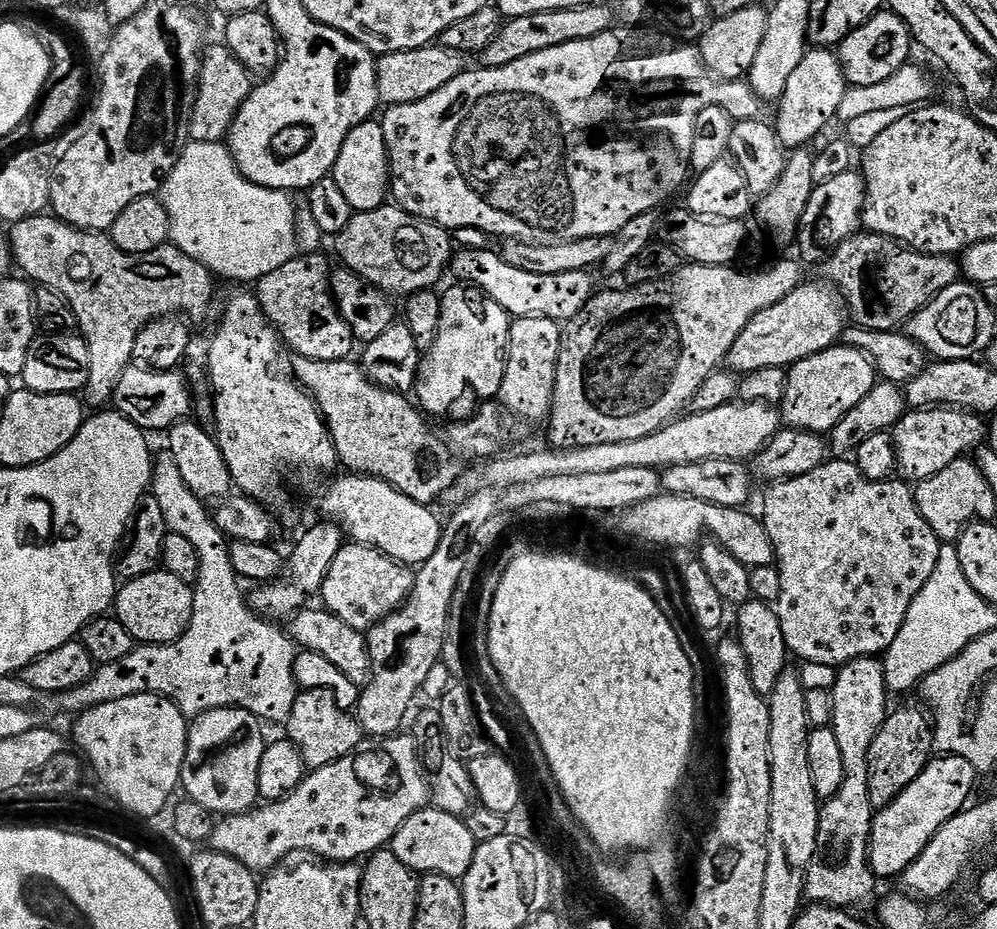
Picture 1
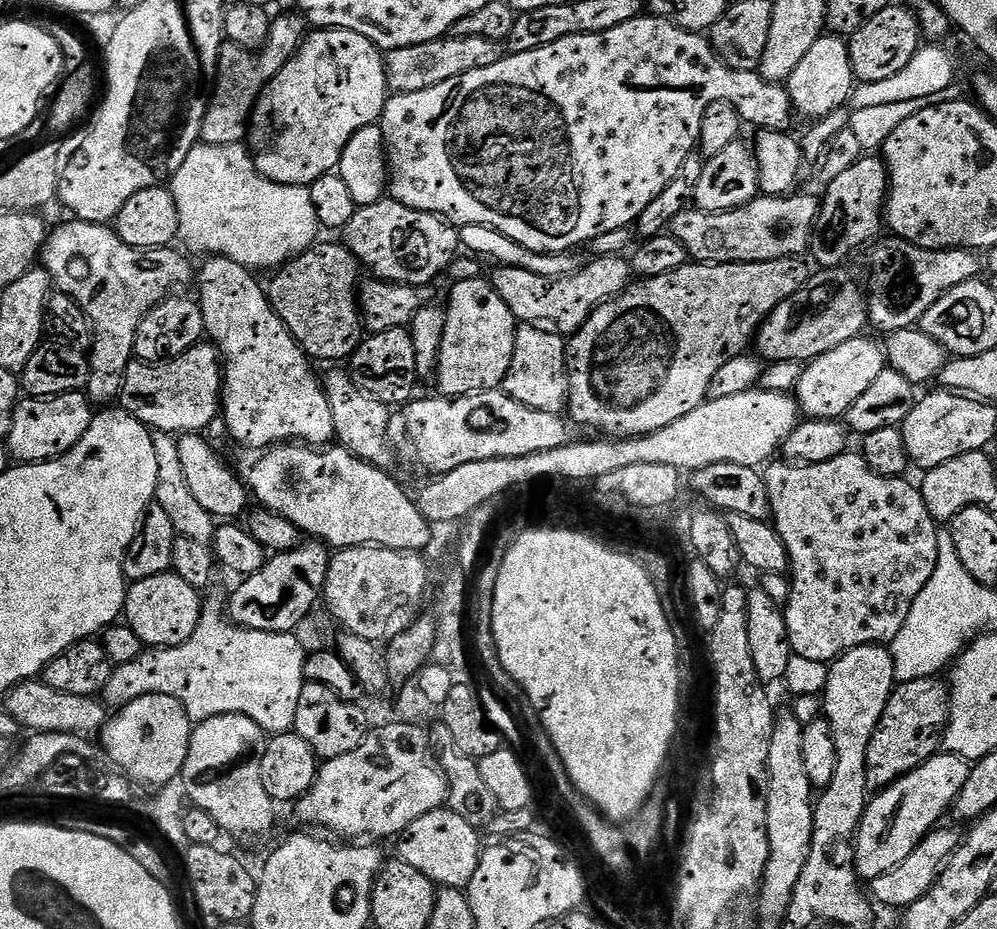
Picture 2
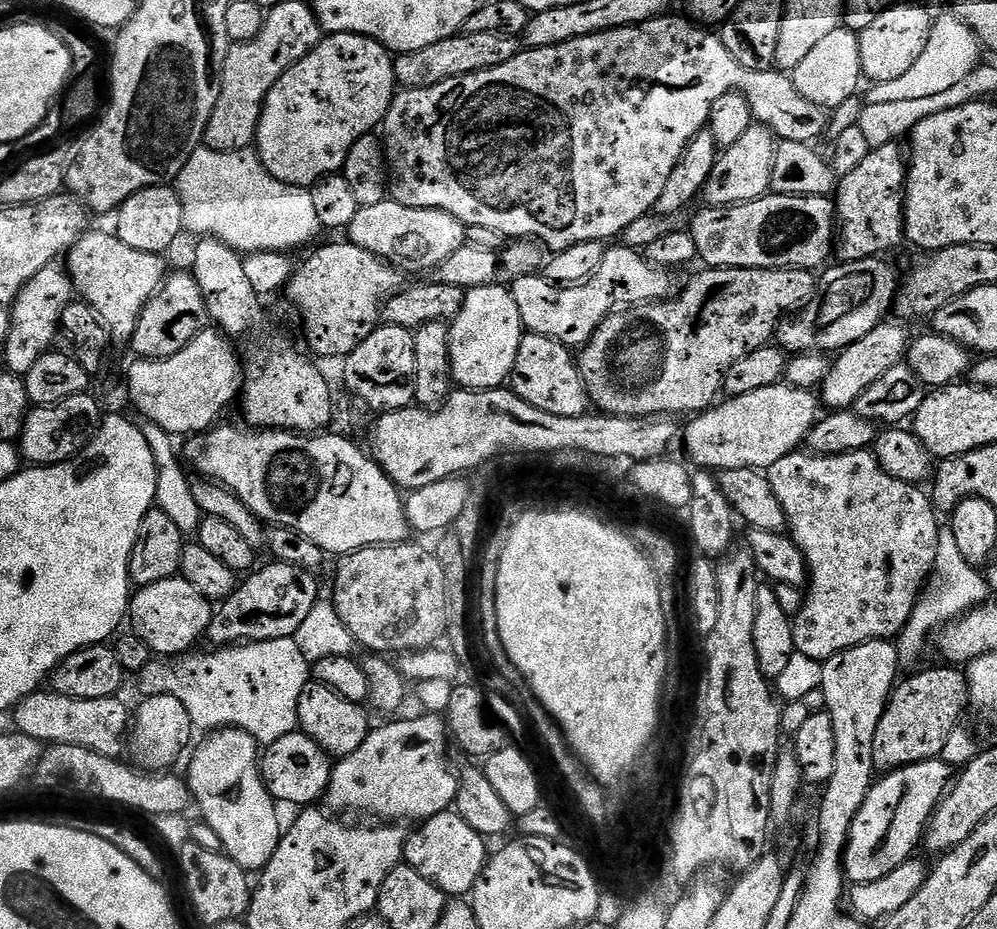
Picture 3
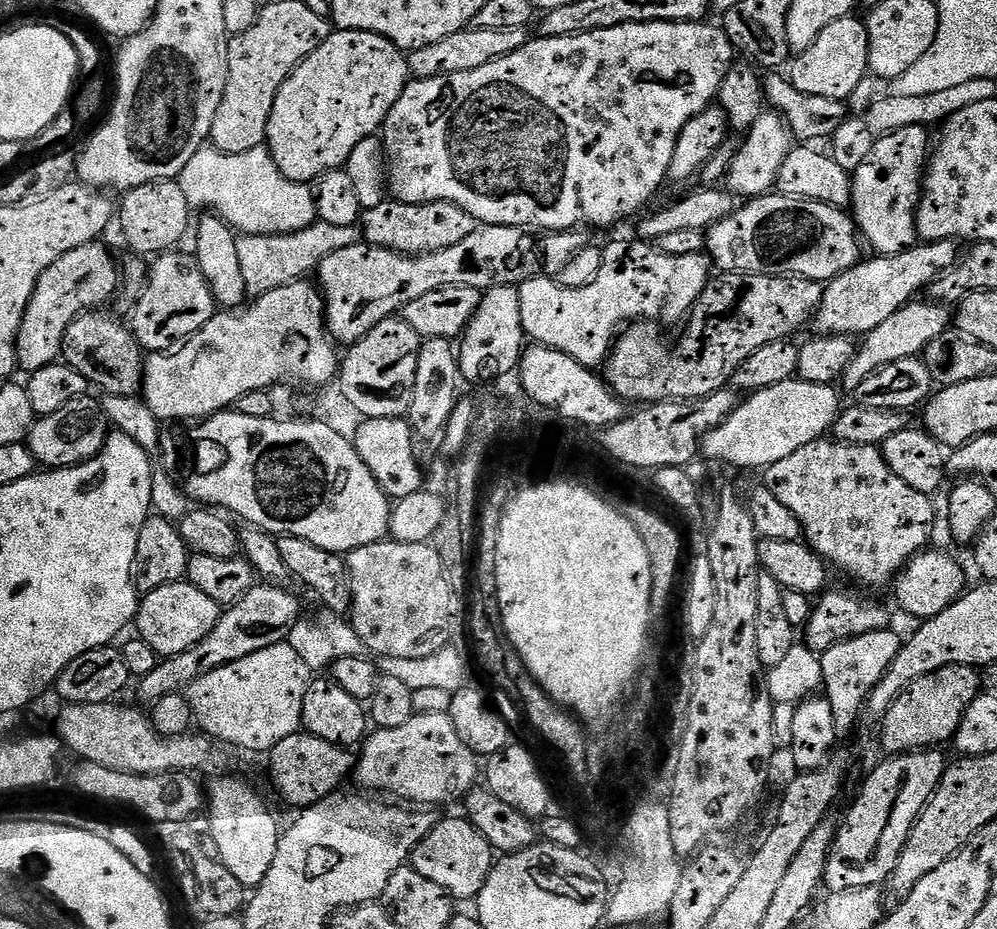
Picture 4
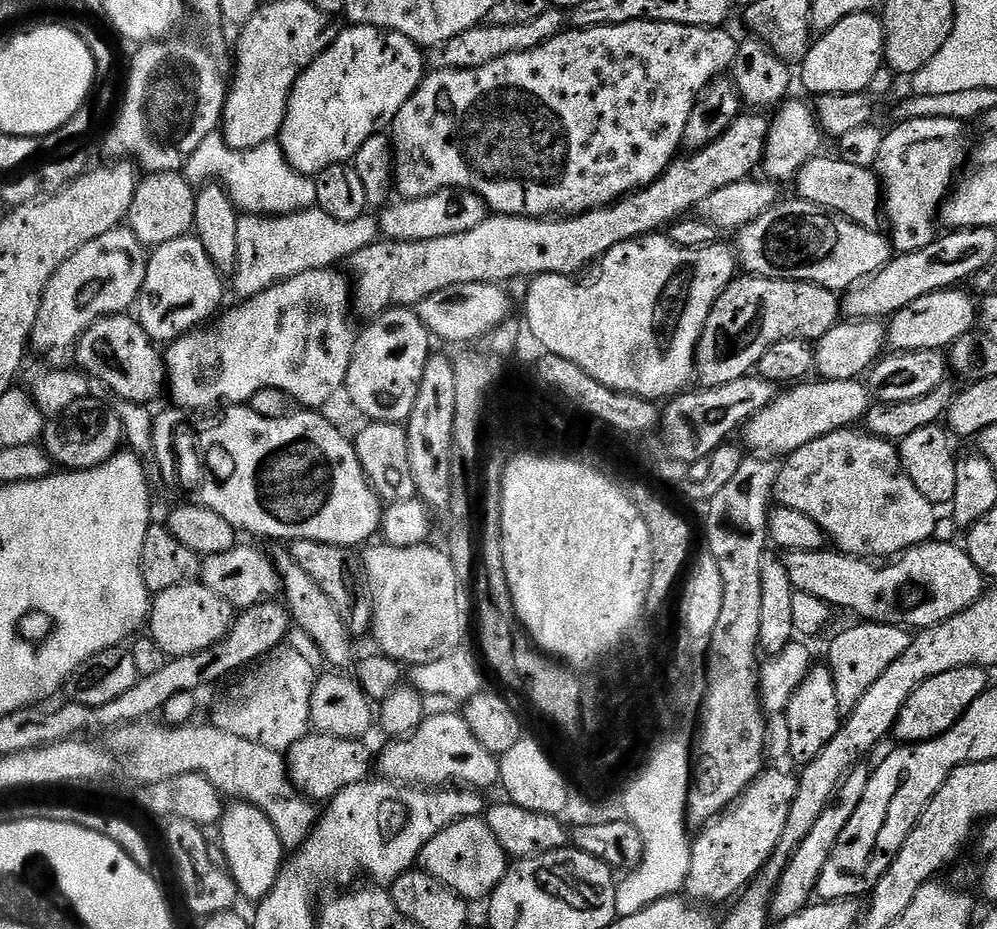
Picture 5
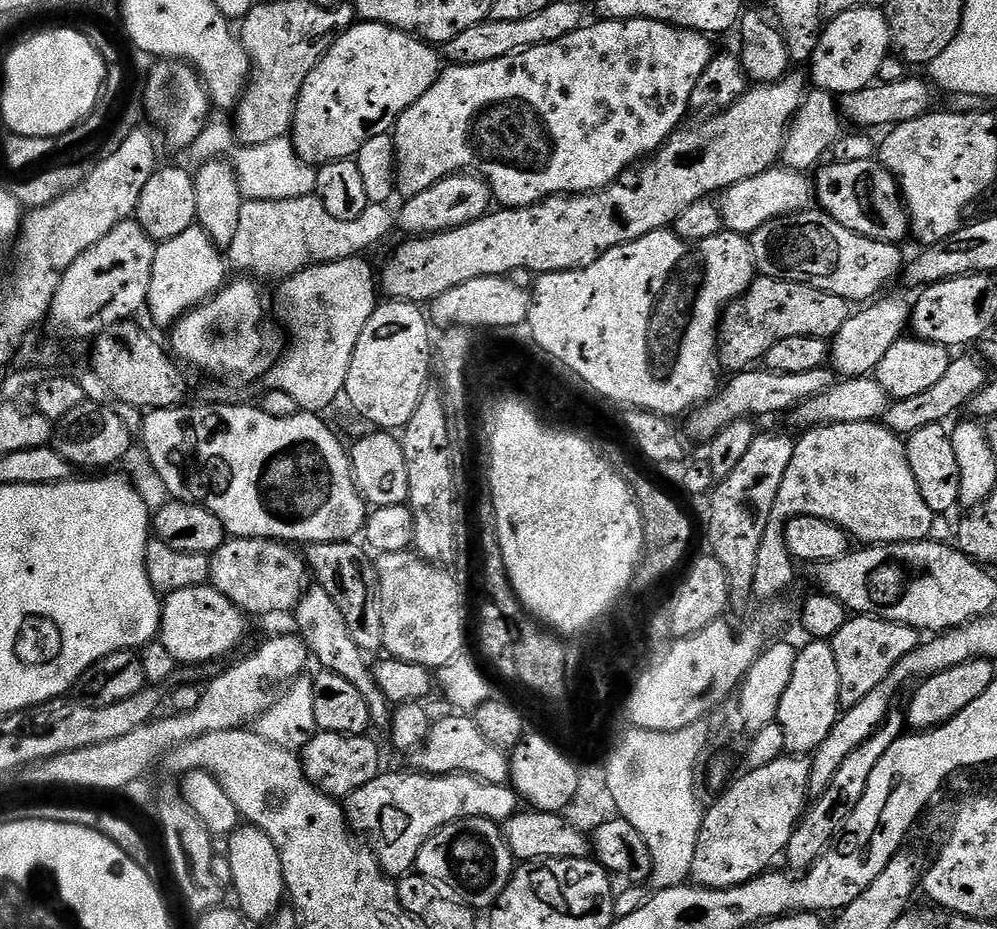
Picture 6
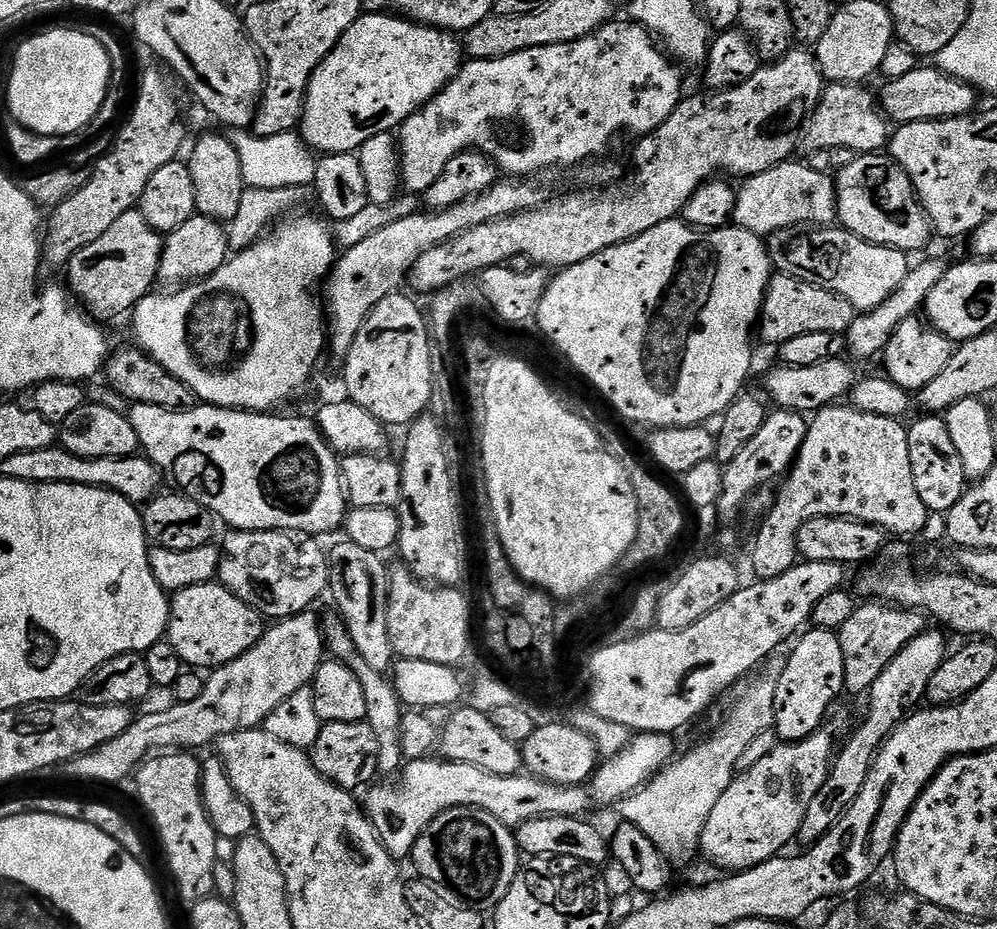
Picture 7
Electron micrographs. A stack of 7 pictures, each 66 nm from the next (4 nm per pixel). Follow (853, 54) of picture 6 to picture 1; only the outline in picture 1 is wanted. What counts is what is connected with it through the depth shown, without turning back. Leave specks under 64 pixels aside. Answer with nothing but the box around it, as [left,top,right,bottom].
[774,47,850,150]

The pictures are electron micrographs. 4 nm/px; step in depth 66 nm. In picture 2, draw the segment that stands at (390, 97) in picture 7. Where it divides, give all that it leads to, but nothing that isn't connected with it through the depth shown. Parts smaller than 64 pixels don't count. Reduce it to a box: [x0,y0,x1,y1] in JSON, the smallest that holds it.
[250,28,390,186]

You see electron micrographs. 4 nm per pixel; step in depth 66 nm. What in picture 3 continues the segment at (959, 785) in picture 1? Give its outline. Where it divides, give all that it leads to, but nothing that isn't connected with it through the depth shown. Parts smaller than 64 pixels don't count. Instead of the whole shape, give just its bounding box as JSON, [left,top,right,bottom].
[844,758,953,885]

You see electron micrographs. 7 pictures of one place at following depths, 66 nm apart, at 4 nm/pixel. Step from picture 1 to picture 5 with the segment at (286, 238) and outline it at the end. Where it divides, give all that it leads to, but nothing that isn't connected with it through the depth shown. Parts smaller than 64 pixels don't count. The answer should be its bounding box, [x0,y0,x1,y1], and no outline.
[186,131,316,216]

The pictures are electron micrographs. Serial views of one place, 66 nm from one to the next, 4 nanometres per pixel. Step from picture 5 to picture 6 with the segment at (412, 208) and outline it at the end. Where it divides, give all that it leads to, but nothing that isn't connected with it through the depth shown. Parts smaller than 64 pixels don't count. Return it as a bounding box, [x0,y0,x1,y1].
[398,170,494,234]

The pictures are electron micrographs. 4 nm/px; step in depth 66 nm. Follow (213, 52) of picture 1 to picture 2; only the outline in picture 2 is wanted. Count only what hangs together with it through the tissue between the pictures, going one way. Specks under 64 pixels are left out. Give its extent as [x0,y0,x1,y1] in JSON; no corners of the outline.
[200,15,306,146]

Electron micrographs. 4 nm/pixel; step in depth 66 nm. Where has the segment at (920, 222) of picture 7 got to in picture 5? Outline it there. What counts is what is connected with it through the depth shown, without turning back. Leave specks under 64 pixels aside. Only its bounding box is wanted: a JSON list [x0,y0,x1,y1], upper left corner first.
[794,154,882,229]

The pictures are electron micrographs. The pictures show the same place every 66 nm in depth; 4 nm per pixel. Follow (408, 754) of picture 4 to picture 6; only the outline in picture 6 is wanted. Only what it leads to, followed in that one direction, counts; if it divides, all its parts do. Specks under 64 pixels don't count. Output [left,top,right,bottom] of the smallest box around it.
[415,714,510,784]

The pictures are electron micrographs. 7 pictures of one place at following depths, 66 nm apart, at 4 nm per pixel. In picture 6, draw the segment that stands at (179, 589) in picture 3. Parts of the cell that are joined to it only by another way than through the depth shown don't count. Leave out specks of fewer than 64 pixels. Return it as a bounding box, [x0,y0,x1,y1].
[158,586,249,666]

